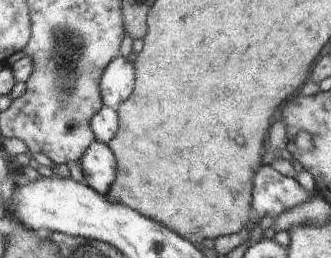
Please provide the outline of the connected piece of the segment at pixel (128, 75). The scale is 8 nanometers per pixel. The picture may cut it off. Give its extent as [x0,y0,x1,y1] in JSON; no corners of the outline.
[98,54,135,110]

